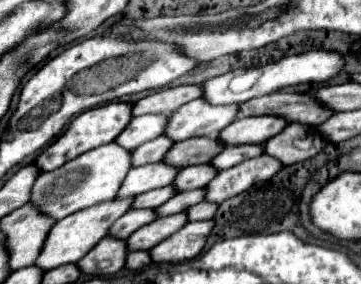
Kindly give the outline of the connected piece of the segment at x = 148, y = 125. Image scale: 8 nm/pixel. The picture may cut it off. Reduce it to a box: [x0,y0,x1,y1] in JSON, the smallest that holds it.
[115,114,167,150]

